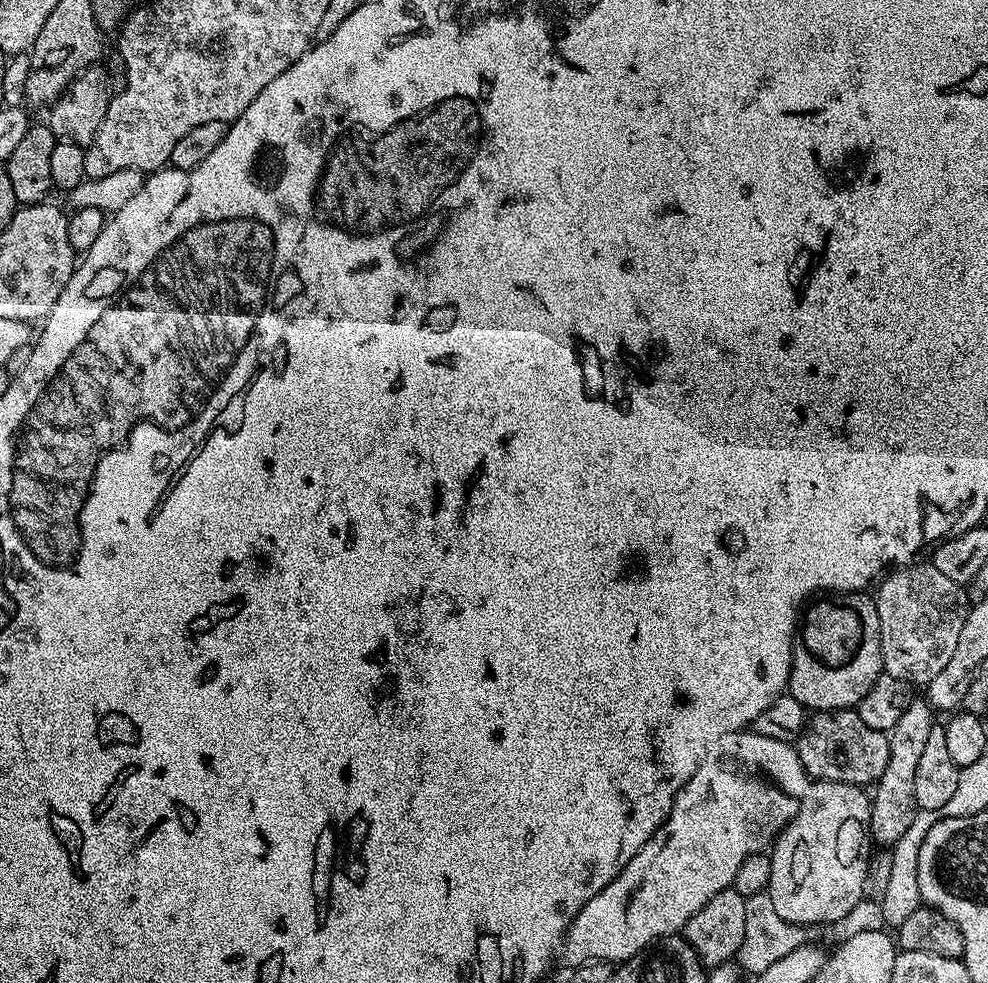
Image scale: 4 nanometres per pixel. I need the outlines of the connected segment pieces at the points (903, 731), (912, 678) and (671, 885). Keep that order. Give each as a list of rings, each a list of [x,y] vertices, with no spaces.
[[[916,698],[910,706],[906,706],[906,714],[898,718],[892,731],[887,733],[890,746],[890,758],[886,761],[886,770],[882,770],[882,778],[876,781],[871,793],[872,801],[872,839],[877,845],[891,846],[906,834],[906,826],[914,822],[918,811],[914,798],[914,778],[918,771],[918,762],[926,742],[930,738],[930,730],[934,726],[934,709],[927,699]]]
[[[913,562],[907,566],[889,571],[879,581],[874,592],[880,627],[880,649],[882,650],[883,671],[894,678],[902,678],[913,686],[926,686],[942,669],[958,647],[958,637],[968,617],[970,597],[958,582],[950,582],[931,564],[931,562]]]
[[[751,730],[726,734],[712,747],[712,751],[704,759],[702,766],[698,766],[698,770],[692,775],[690,782],[686,782],[686,786],[682,786],[682,790],[676,795],[676,801],[668,815],[668,821],[648,839],[646,846],[642,846],[642,850],[638,850],[638,854],[634,854],[634,858],[630,858],[627,866],[620,869],[618,878],[614,878],[614,882],[610,882],[610,886],[598,890],[598,894],[594,894],[594,898],[590,898],[590,902],[586,902],[586,906],[582,906],[582,910],[573,918],[568,933],[564,936],[562,960],[564,956],[568,966],[587,964],[589,960],[623,962],[656,943],[657,940],[677,935],[684,929],[686,922],[690,922],[690,918],[694,918],[694,914],[698,914],[698,910],[702,910],[702,906],[706,906],[706,902],[710,902],[710,898],[714,898],[714,894],[732,887],[734,878],[738,874],[739,868],[742,867],[742,862],[746,862],[748,856],[753,856],[755,852],[764,852],[773,843],[774,838],[779,836],[782,829],[794,818],[800,805],[800,799],[807,792],[809,783],[810,778],[804,772],[802,762],[792,744],[778,742],[778,738],[762,738],[762,734]]]

